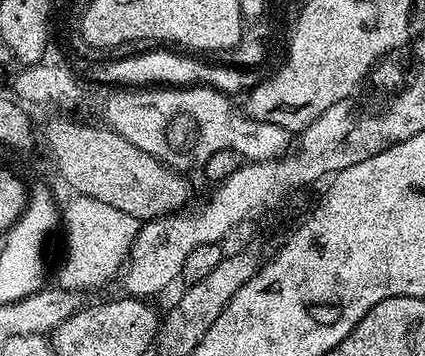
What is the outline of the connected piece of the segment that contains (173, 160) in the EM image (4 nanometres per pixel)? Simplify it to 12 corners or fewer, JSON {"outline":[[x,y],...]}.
{"outline":[[124,86],[104,120],[181,174],[274,160],[289,129],[205,86]]}

